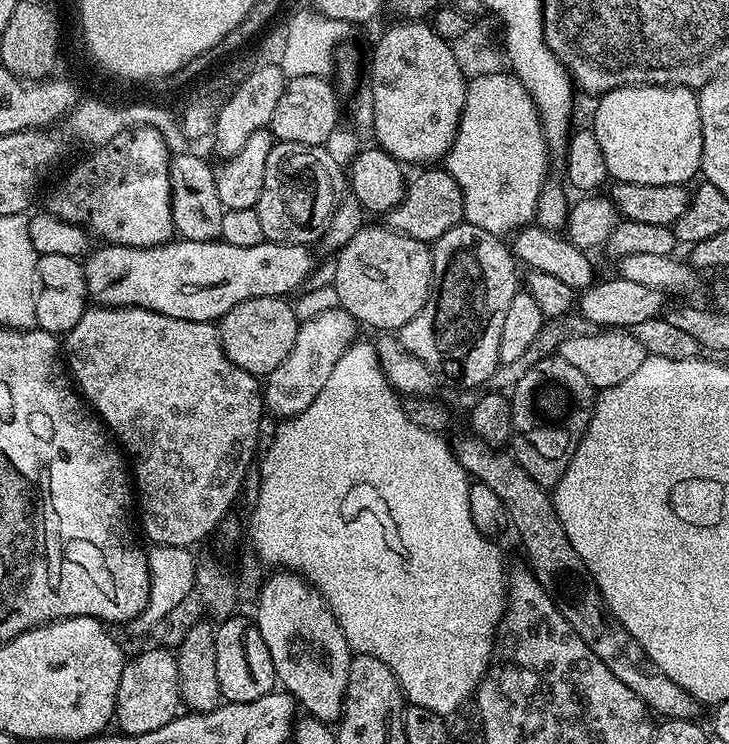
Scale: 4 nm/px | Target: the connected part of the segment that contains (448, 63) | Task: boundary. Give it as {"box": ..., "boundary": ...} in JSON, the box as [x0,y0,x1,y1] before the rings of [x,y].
{"box":[370,22,468,166],"boundary":[[[396,22],[380,36],[372,52],[372,123],[370,131],[376,135],[375,143],[400,161],[401,165],[428,166],[443,161],[456,137],[460,125],[462,106],[468,89],[466,77],[459,69],[452,53],[452,45],[438,38],[428,22]]]}

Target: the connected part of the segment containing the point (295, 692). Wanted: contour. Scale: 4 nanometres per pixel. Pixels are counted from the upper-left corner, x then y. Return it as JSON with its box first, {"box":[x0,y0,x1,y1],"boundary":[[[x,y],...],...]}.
{"box":[254,570,354,725],"boundary":[[[292,570],[273,572],[276,573],[273,576],[271,573],[264,580],[260,593],[254,600],[256,606],[254,619],[262,634],[262,642],[266,642],[266,650],[270,650],[276,679],[282,685],[283,691],[287,692],[307,715],[331,725],[341,719],[344,710],[346,682],[350,678],[350,662],[354,653],[342,634],[342,626],[336,621],[335,614],[330,611],[323,596],[312,587],[311,583]]]}

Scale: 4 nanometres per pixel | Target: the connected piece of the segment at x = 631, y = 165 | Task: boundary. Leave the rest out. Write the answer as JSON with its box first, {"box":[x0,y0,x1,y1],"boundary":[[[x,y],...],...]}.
{"box":[590,84,702,186],"boundary":[[[636,84],[632,88],[615,88],[603,93],[596,104],[590,130],[602,146],[606,157],[606,170],[613,181],[622,184],[666,186],[689,183],[692,175],[700,172],[702,158],[702,122],[700,97],[691,88],[663,84]]]}

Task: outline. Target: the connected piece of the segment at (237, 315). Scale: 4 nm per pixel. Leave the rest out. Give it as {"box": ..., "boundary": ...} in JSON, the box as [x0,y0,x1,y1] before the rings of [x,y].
{"box":[218,296,300,378],"boundary":[[[259,296],[238,302],[234,310],[221,316],[218,321],[220,341],[226,358],[230,358],[234,366],[257,378],[266,378],[278,370],[282,362],[286,362],[290,350],[294,350],[300,325],[295,307],[283,296]]]}

